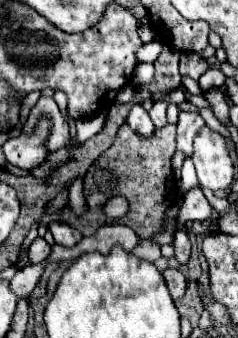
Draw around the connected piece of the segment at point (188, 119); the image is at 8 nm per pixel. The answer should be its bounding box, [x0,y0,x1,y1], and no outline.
[176,111,204,157]

